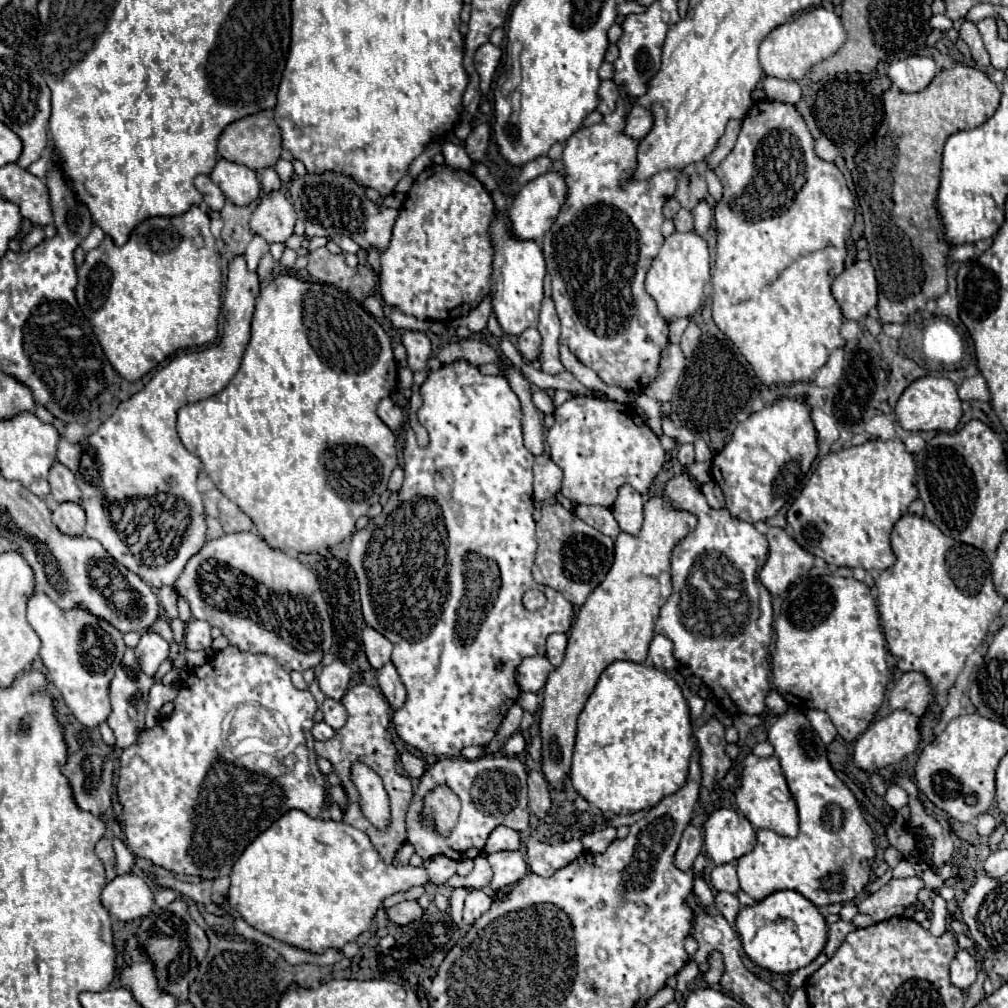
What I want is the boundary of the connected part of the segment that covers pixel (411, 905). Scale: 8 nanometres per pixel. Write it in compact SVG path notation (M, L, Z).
M403 901L395 907L391 907L387 913L389 913L391 921L395 921L399 925L407 925L407 923L419 919L423 915L423 909L417 905L417 901Z

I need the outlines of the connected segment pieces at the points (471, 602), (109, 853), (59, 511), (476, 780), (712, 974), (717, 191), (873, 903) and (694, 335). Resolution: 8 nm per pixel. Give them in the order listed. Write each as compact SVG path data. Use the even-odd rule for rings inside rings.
M457 359L449 365L441 365L437 371L429 371L427 381L421 385L421 399L423 405L417 411L419 423L429 431L429 445L421 447L417 445L415 431L407 429L405 433L405 449L403 449L403 471L405 471L405 481L403 487L391 497L389 503L383 505L383 513L377 515L373 521L367 523L365 529L355 531L349 547L347 561L353 567L357 581L359 581L359 593L361 593L361 609L363 609L363 619L369 627L385 635L389 641L393 641L393 665L397 667L401 681L407 689L407 701L401 709L393 713L393 723L397 729L397 735L409 743L411 747L419 749L421 753L429 755L445 755L445 757L457 757L463 747L467 745L485 745L489 743L507 709L517 701L519 697L519 685L515 681L515 671L519 663L525 657L531 655L545 655L545 639L551 633L557 631L569 631L573 623L573 605L555 589L547 585L539 585L533 579L531 567L535 561L535 551L537 551L537 541L535 541L535 521L533 521L533 453L525 449L523 445L523 433L521 433L521 403L513 389L509 387L505 377L487 377L479 371L477 365L471 365L465 359ZM527 589L539 589L545 593L547 603L539 611L527 611L521 603L521 597ZM503 661L505 669L497 671L495 663Z
M111 837L99 839L97 845L95 845L95 853L103 861L103 865L105 865L107 881L111 881L115 877L115 851L113 851L113 845L111 845Z
M59 503L53 507L53 523L61 533L79 537L85 529L85 511L77 503Z
M487 755L475 761L467 761L463 757L457 759L439 759L431 765L421 783L417 793L413 795L413 803L407 811L407 841L415 847L415 853L421 855L425 861L433 855L461 855L455 861L473 859L477 857L483 847L485 839L497 825L507 825L515 831L525 831L529 827L529 807L527 807L527 771L517 757L501 757L501 755ZM433 785L447 785L461 801L461 813L457 825L451 829L451 835L439 835L433 823L423 819L423 797Z
M711 951L707 957L707 963L709 963L709 969L705 973L707 985L717 985L723 975L723 955L719 951Z
M707 169L707 185L709 185L709 193L711 193L711 197L715 199L715 201L719 201L721 199L721 195L723 195L723 187L721 187L721 181L717 179L717 175L711 171L711 169Z
M917 875L903 879L892 878L885 887L869 893L863 901L859 901L857 909L877 923L891 919L901 915L905 905L913 905L917 901L917 893L924 885L923 879Z
M689 323L689 327L685 329L685 333L683 333L683 337L681 337L681 343L679 343L685 357L691 357L691 355L693 355L695 347L697 347L697 343L699 343L699 337L701 337L699 327L697 327L695 323Z

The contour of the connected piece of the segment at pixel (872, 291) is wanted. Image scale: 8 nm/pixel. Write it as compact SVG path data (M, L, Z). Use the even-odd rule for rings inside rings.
M855 261L851 267L847 267L835 281L833 281L833 297L841 305L843 317L845 319L855 319L861 321L869 309L877 305L877 279L873 265L869 261Z

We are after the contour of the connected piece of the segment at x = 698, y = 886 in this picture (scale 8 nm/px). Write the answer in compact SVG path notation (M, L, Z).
M693 875L693 893L701 899L703 905L707 905L707 907L713 907L713 905L715 905L715 895L713 895L711 887L709 887L707 881L705 881L703 877L699 877L699 875Z

